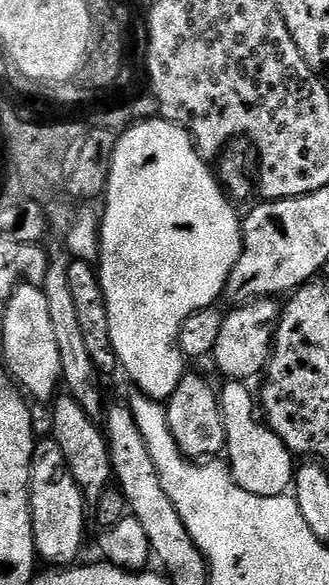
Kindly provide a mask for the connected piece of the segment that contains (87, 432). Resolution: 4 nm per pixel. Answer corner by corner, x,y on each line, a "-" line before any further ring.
61,394
50,408
53,415
53,431
50,438
58,445
58,449
62,449
62,457
66,457
66,465
85,500
95,505
114,479
108,438
98,426
97,420
91,419
71,395

